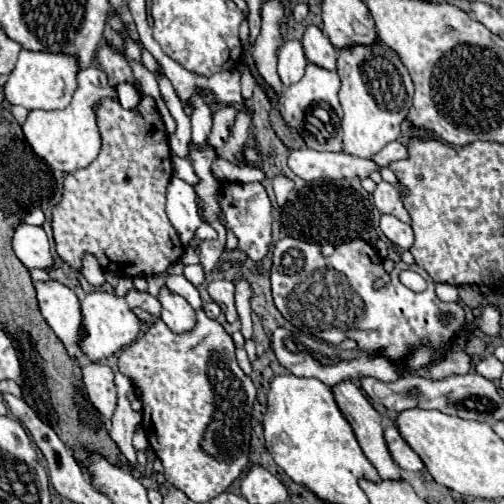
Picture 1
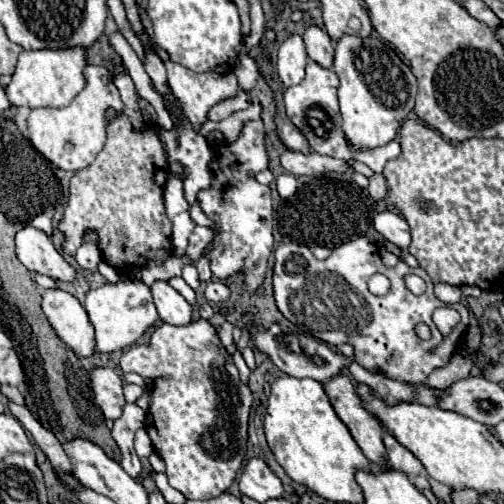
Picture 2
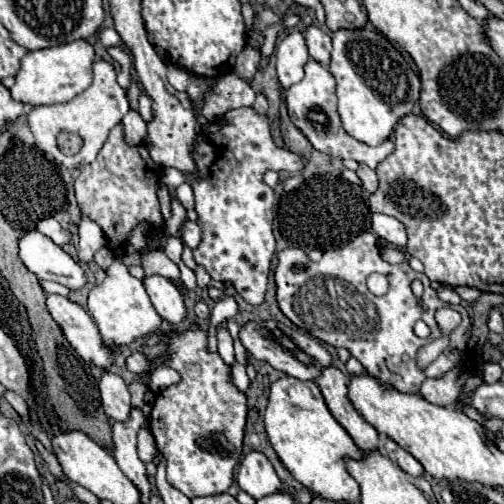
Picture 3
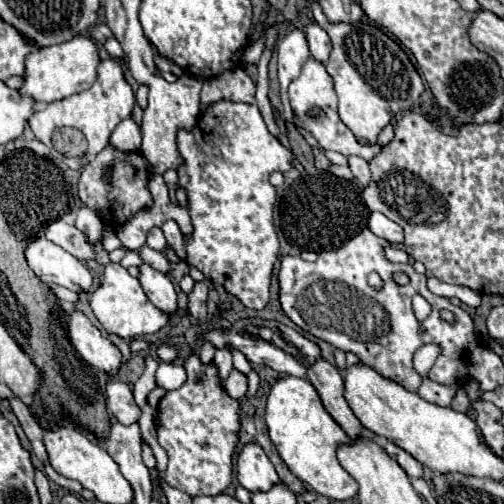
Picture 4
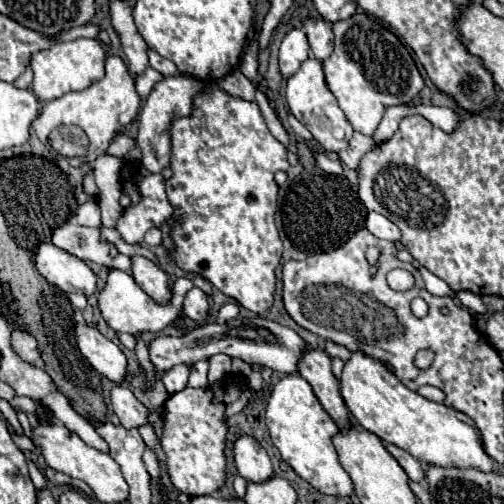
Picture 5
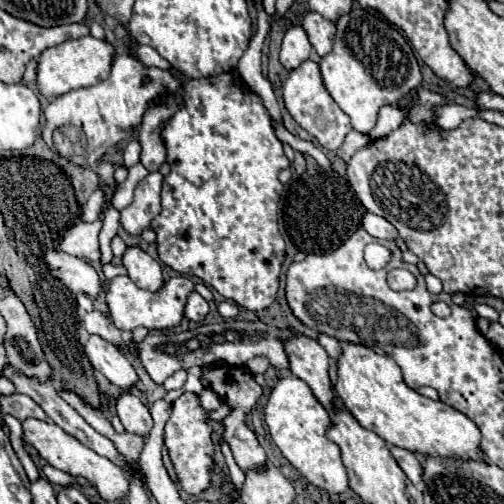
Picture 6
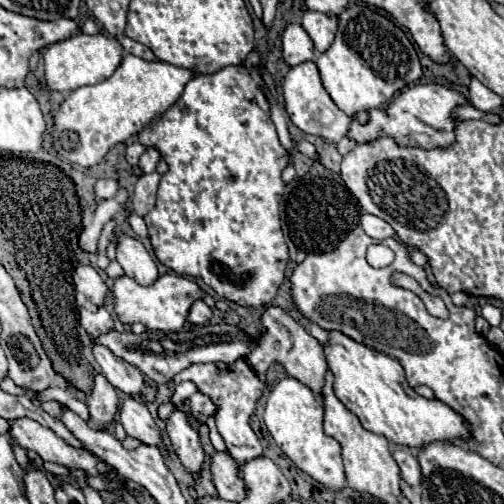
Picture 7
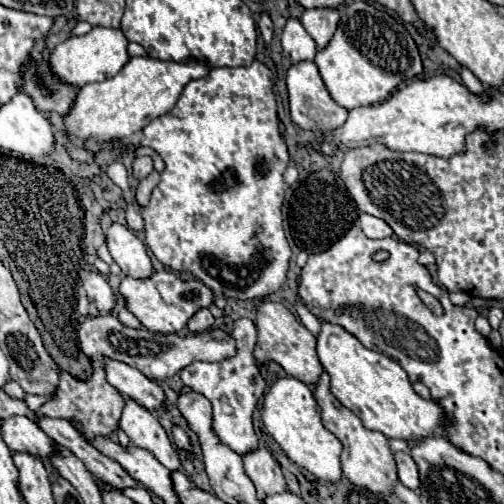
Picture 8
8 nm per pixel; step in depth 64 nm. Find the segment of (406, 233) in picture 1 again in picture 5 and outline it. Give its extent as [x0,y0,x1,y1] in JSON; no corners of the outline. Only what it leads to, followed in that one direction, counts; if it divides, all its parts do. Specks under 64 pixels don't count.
[366,212,400,242]

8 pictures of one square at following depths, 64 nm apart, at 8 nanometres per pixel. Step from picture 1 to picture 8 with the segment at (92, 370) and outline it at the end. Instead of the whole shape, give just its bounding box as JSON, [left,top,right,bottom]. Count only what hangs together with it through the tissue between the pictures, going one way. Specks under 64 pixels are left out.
[120,400,180,470]

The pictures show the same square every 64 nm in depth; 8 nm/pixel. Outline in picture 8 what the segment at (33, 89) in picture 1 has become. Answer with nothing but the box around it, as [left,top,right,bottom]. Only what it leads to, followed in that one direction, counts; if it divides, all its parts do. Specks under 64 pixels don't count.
[50,26,130,88]

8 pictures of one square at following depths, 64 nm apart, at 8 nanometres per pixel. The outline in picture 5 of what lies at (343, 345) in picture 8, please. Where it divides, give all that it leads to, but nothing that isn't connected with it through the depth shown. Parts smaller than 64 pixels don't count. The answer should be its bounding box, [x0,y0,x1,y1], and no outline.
[340,350,498,472]

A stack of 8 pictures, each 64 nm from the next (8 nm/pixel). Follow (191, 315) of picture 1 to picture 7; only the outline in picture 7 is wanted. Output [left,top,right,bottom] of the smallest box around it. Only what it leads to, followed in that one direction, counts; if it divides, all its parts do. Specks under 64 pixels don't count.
[114,232,158,286]

